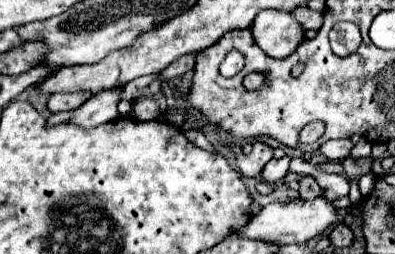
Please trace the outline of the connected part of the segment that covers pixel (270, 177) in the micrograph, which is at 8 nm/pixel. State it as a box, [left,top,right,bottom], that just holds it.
[261,155,291,185]

